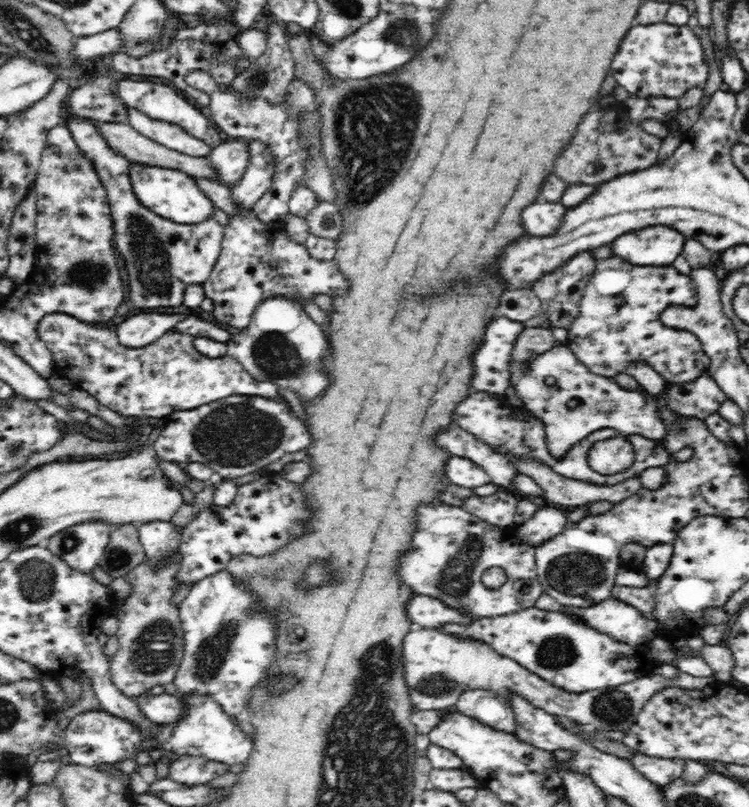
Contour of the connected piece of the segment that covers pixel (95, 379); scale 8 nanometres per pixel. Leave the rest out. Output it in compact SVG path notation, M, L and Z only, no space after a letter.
M62 313L42 318L38 333L45 349L52 351L60 376L126 419L142 417L165 421L174 411L192 410L232 395L281 399L276 383L254 378L228 355L210 358L200 354L194 346L195 337L186 333L169 331L148 346L128 348L119 341L115 330Z

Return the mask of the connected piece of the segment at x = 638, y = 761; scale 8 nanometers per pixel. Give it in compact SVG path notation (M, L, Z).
M640 752L631 758L633 767L659 786L670 784L682 776L685 760L654 758Z

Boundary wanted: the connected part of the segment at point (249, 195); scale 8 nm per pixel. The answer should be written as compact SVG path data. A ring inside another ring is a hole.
M261 140L247 141L251 156L242 178L231 190L234 200L243 208L251 209L264 194L270 190L275 172L275 154L271 152L267 142Z

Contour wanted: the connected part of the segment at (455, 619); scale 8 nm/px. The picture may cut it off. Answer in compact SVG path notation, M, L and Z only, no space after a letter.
M414 596L408 602L406 612L408 612L410 620L420 624L422 628L438 628L444 624L470 626L473 623L471 614L448 608L448 606L444 606L444 602L440 602L436 598L428 598L428 596Z

